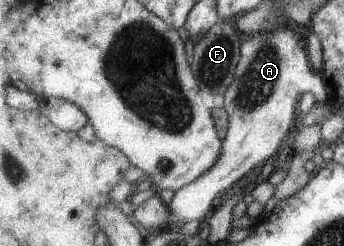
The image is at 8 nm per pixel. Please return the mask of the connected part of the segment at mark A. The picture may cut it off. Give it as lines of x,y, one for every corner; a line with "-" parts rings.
285,25
275,33
254,35
243,41
241,59
236,69
234,82
224,94
224,108
229,114
229,127
227,135
223,138
220,158
202,176
174,193
173,198
167,204
169,210
167,224
170,228
175,227
177,220
205,221
217,205
220,194
224,194
230,186
234,186
240,178
244,178
258,164
271,162
280,150
284,138
297,128
300,115
298,102
302,100
304,94
309,93
316,101
326,102
328,100
326,80
313,68
306,47
300,48
298,40
302,39
297,31
296,28
291,29

